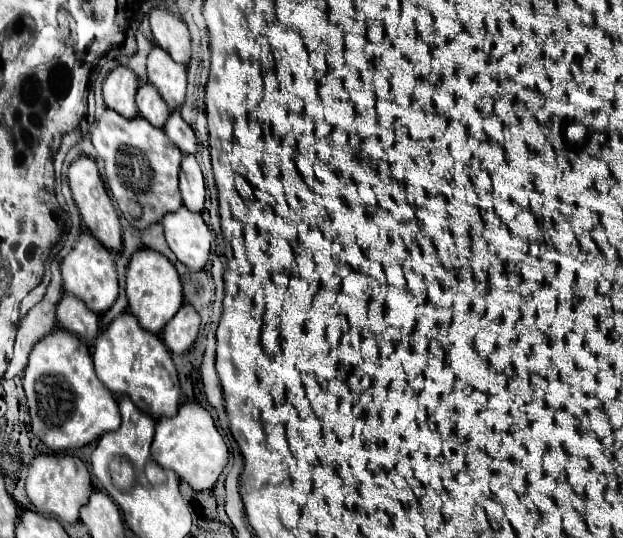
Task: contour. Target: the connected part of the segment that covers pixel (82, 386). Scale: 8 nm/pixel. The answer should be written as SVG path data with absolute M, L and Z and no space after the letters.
M58 328L52 334L44 336L30 352L28 366L24 372L24 392L32 418L32 432L50 448L50 450L74 450L98 440L106 432L120 428L120 412L112 392L98 380L92 364L92 354L86 354L86 342L78 336Z

